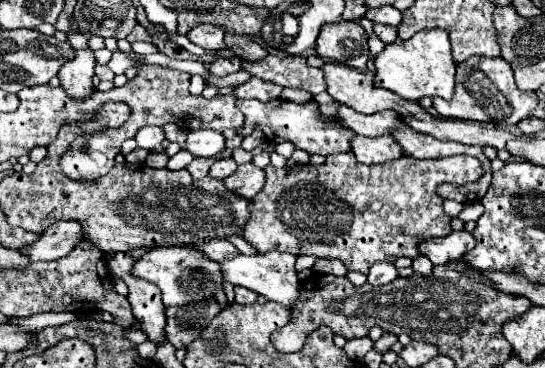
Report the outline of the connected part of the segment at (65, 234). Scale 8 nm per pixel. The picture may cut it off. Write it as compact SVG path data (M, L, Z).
M58 221L48 227L38 241L26 245L22 255L30 255L30 261L54 261L70 253L76 243L82 241L82 227L76 221Z

